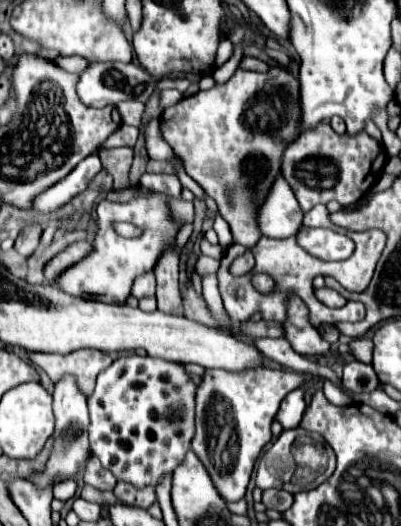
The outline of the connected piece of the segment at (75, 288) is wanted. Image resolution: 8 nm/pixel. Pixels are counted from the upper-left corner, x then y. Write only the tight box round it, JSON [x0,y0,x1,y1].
[56,191,180,303]

